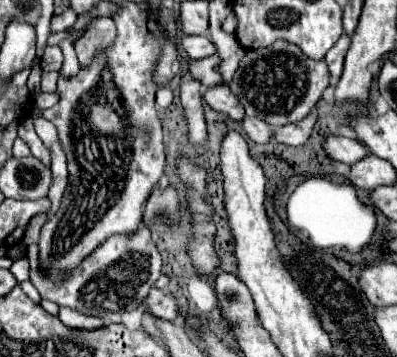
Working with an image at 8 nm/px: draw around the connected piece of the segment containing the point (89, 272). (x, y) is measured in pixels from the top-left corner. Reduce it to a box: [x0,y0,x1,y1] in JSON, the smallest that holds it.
[27,226,161,324]

